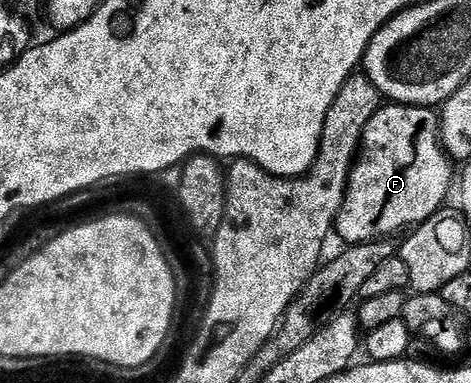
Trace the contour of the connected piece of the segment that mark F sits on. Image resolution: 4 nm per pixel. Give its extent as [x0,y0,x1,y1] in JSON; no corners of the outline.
[335,103,455,246]

